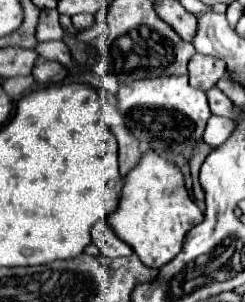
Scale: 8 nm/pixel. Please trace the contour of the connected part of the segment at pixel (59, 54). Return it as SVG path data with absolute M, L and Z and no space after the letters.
M62 40L38 42L38 44L34 46L34 50L36 50L42 58L46 58L46 60L56 60L56 62L60 62L60 64L64 64L64 66L68 66L68 64L72 62L70 50L68 50L68 46L66 46Z

